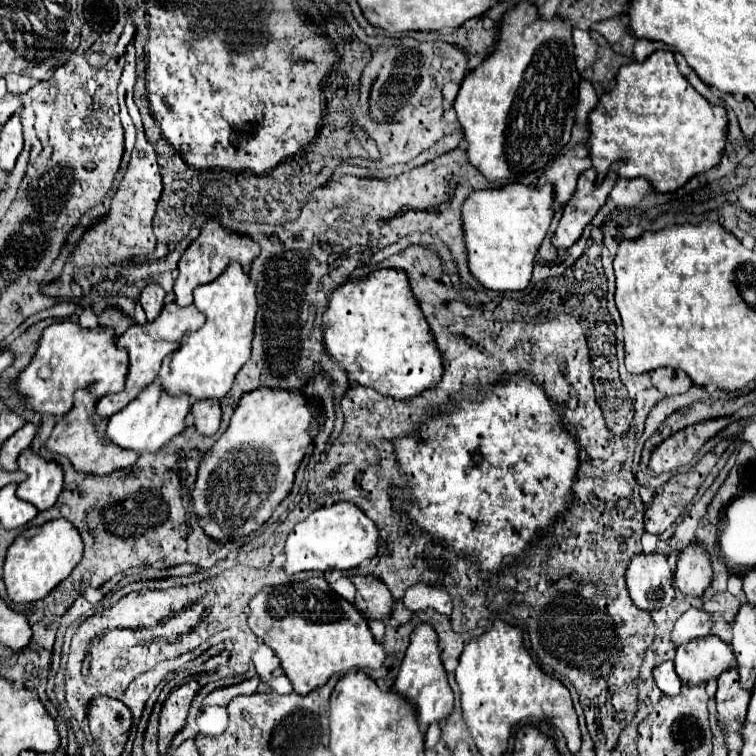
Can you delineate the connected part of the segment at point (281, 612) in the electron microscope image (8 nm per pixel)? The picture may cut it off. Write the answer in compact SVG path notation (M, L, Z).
M320 577L292 581L278 587L264 587L248 607L248 625L252 633L276 653L286 677L298 695L308 695L316 687L322 687L334 673L346 673L350 669L380 669L384 665L386 649L374 641L366 617L352 603L334 593L330 585Z

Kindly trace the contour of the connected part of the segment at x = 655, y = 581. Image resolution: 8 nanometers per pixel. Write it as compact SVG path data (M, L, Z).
M642 553L632 557L626 571L626 581L634 605L644 611L662 609L674 599L672 569L662 553Z

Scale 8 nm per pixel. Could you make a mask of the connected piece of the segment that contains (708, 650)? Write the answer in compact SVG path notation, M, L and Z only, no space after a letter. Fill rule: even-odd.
M706 635L678 647L674 665L684 683L696 685L718 679L724 671L734 669L736 657L728 643L720 641L716 635Z

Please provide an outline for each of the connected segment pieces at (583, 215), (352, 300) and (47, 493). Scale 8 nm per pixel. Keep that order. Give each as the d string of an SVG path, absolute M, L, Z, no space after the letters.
M588 169L578 177L576 193L566 203L558 229L552 237L554 247L568 249L580 239L582 229L592 221L592 217L598 213L598 209L606 203L606 197L608 197L610 189L614 187L616 177L618 177L616 171L610 171L600 183L596 183L594 169Z
M378 269L362 279L348 279L348 283L332 289L322 315L322 333L328 355L348 373L352 383L372 387L374 391L394 399L420 395L424 389L434 387L444 373L442 355L434 343L434 335L410 291L406 273L400 269Z
M26 449L18 457L18 471L26 473L26 481L22 481L18 485L16 497L20 497L22 501L32 503L38 511L50 509L56 503L56 499L58 499L58 495L62 491L62 469L60 469L60 465L56 465L54 461L44 461L36 453L32 453L32 449Z

